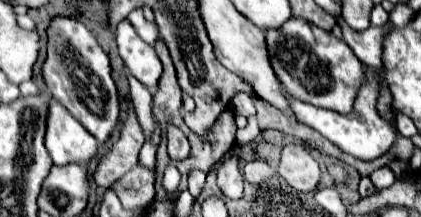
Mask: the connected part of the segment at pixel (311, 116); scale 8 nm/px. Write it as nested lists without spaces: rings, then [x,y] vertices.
[[[365,69],[365,73],[367,73],[367,83],[365,83],[365,87],[361,87],[357,103],[355,103],[355,111],[351,115],[337,115],[337,113],[327,111],[327,109],[317,109],[313,105],[301,103],[299,99],[293,99],[291,95],[287,95],[287,99],[293,107],[297,121],[319,131],[323,137],[327,137],[331,143],[335,143],[341,151],[345,151],[357,159],[363,159],[363,161],[373,161],[373,159],[377,159],[389,151],[395,135],[393,135],[393,131],[389,131],[387,121],[383,121],[375,109],[375,103],[379,97],[377,75],[373,75],[369,69]]]

